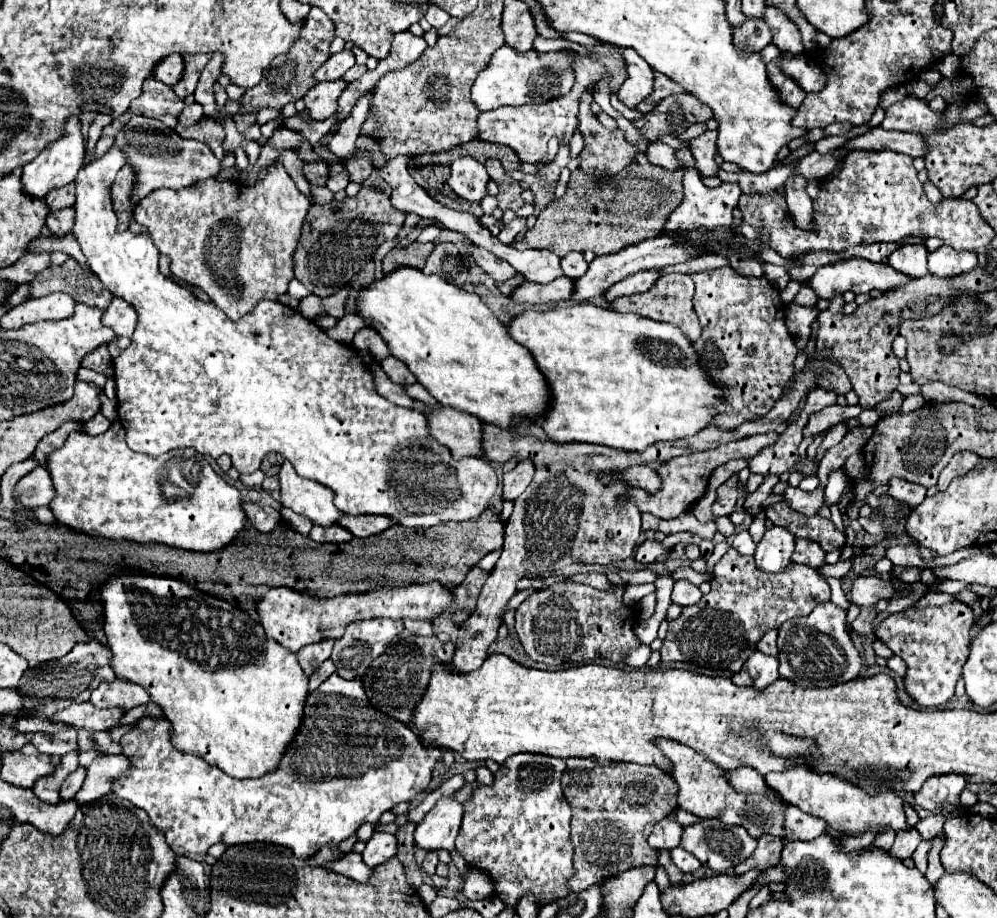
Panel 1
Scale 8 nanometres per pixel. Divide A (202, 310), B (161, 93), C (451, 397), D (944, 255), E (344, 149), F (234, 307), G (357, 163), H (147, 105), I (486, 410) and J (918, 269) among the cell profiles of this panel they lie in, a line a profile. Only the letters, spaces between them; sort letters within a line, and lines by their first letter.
A
B H
C I
D
E
F
G
J

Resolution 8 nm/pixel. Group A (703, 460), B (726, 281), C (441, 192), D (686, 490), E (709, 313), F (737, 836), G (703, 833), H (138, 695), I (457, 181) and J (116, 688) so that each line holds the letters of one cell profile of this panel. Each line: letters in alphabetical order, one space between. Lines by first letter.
A D
B E
C
F G
H J
I

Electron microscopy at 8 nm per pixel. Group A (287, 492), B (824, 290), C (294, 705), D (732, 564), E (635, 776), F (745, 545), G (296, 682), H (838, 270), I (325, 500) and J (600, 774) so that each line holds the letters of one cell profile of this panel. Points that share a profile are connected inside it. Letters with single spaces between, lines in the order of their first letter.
A I
B H
C G
D
E J
F

